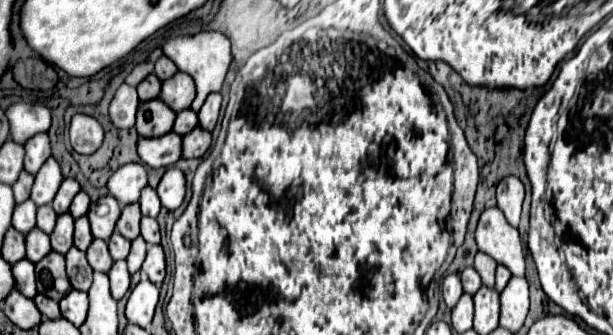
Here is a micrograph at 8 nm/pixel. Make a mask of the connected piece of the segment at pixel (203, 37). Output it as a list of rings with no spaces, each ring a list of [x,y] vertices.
[[[199,32],[195,36],[171,38],[171,40],[165,42],[163,52],[165,52],[167,58],[171,58],[177,64],[179,70],[187,72],[195,80],[197,96],[195,96],[195,100],[191,104],[193,112],[199,112],[199,108],[203,106],[207,94],[221,90],[221,86],[225,82],[225,76],[227,76],[227,70],[229,70],[231,60],[233,60],[233,56],[231,56],[231,42],[221,32]]]

